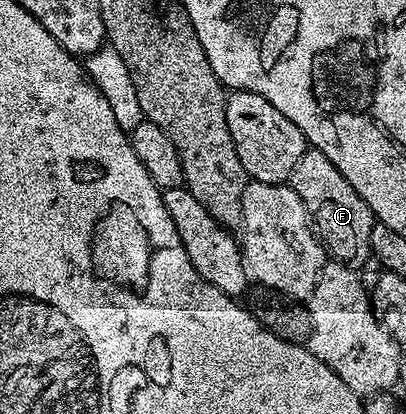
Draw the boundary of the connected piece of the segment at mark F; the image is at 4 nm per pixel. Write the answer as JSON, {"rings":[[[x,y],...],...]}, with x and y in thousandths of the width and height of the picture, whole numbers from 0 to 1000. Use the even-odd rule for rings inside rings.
{"rings":[[[764,355],[729,394],[707,437],[746,478],[751,502],[761,510],[761,529],[796,592],[803,611],[837,638],[857,638],[862,647],[887,650],[887,638],[911,635],[914,556],[924,539],[919,512],[874,469],[865,440],[835,420],[835,411],[783,357]]]}

